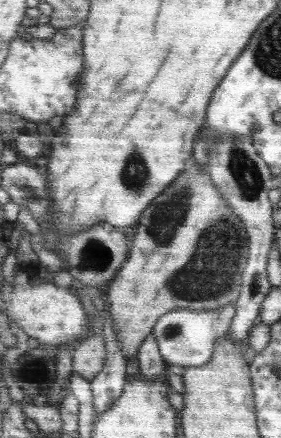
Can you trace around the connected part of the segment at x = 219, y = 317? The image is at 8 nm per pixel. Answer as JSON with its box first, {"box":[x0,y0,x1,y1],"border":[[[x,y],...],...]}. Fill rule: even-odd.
{"box":[152,304,237,368],"border":[[[229,304],[223,308],[200,311],[181,308],[163,315],[154,324],[152,332],[163,360],[186,368],[209,363],[217,350],[218,341],[230,331],[230,324],[237,310],[235,304]]]}

